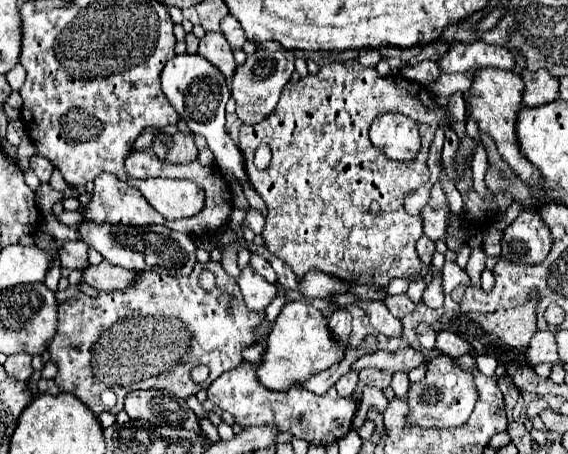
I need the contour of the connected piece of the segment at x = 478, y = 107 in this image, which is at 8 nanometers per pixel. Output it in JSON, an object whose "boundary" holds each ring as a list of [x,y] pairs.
{"boundary":[[[495,67],[477,69],[471,89],[467,91],[467,101],[469,101],[467,115],[477,123],[481,131],[493,137],[501,157],[523,181],[527,181],[527,185],[539,185],[539,173],[533,173],[531,165],[523,161],[523,155],[519,153],[519,147],[515,145],[515,117],[521,107],[521,91],[523,91],[523,81],[513,71],[503,71]]]}

